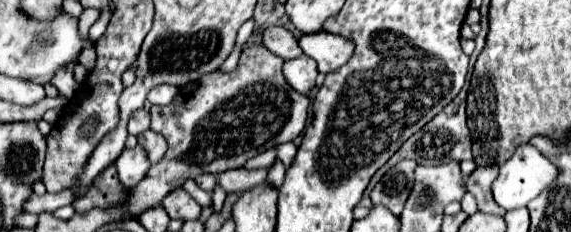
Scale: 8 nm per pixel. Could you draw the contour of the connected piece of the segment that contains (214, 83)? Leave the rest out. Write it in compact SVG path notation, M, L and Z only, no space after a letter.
M253 43L241 51L239 63L231 73L213 71L202 75L193 83L178 88L175 99L165 107L151 107L151 129L157 129L165 135L169 149L159 163L151 167L147 179L135 185L135 207L151 209L151 203L161 203L161 199L179 189L187 179L203 175L203 173L223 173L229 169L243 167L243 163L259 153L275 149L281 143L293 141L305 127L309 115L309 97L297 93L283 77L281 63L277 55L267 51L263 45Z

